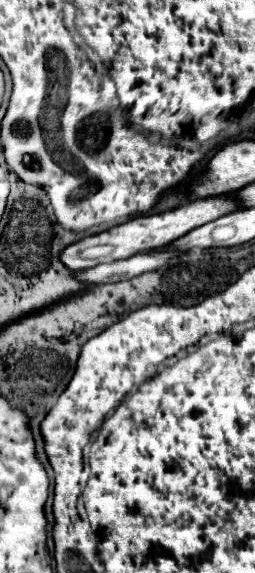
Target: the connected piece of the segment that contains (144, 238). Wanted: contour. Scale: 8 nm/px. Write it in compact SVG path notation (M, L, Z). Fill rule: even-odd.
M222 195L222 197L192 201L192 203L180 205L176 209L170 209L170 211L164 211L164 213L136 217L136 219L130 219L130 221L126 221L122 225L116 225L116 227L112 227L108 231L84 237L82 241L78 241L74 245L68 245L60 253L60 261L68 269L84 269L84 267L92 267L92 265L98 265L98 263L112 263L112 261L118 261L118 259L128 259L128 257L136 255L140 251L168 245L168 243L176 241L180 235L186 235L188 231L192 231L192 229L196 229L196 227L200 227L204 223L210 223L210 221L222 217L222 215L228 215L236 207L238 207L238 203L232 201L230 195ZM86 249L98 249L98 255L94 255L94 259L90 259L90 261L80 261L80 253L86 251Z

